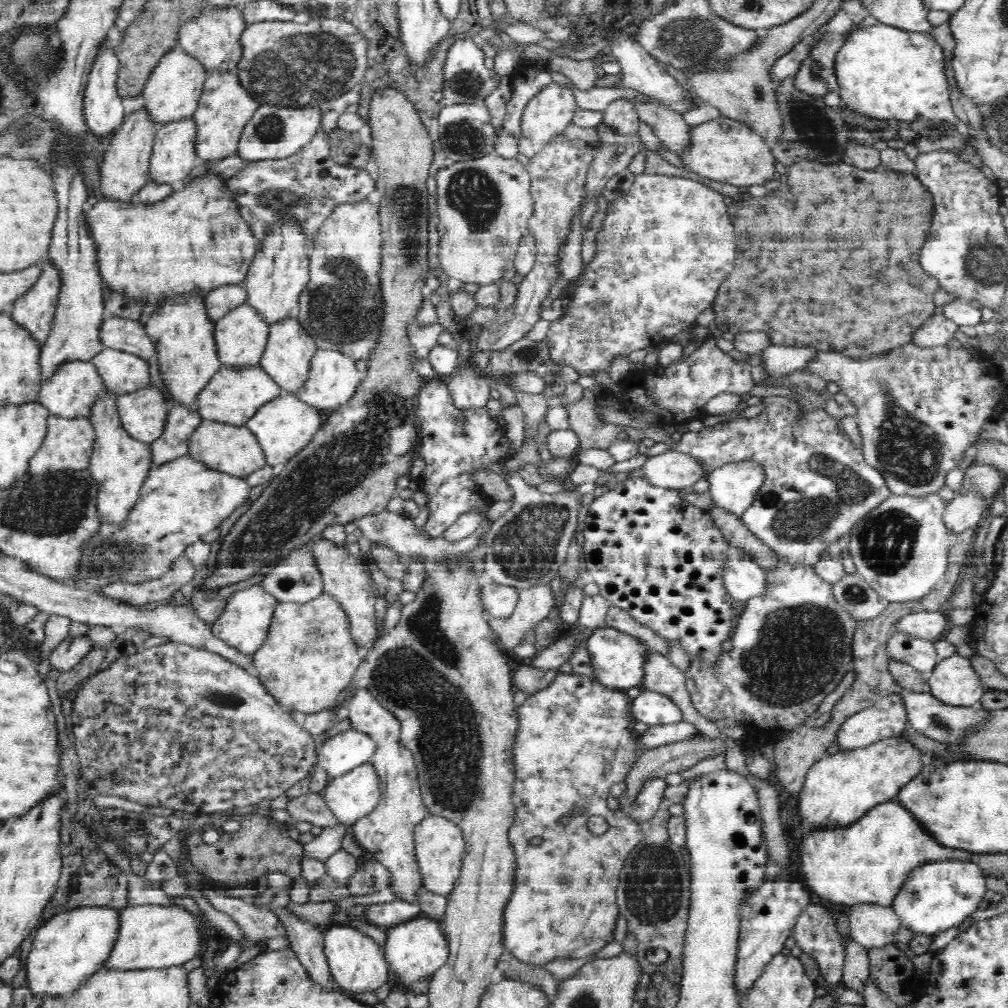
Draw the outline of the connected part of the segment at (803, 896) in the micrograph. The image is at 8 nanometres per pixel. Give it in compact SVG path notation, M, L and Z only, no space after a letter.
M789 876L766 880L756 894L749 896L743 908L738 943L737 989L740 994L758 978L762 966L785 948L784 942L793 934L797 918L812 904L811 891Z

